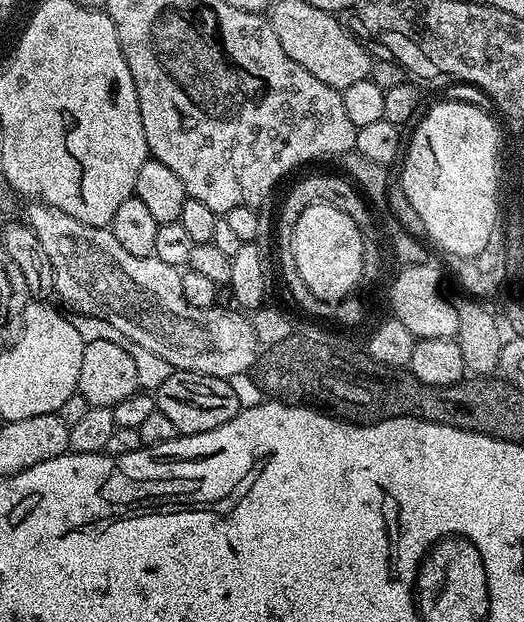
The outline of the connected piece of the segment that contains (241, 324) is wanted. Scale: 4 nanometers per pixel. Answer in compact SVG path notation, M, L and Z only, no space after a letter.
M42 203L28 205L31 206L27 209L25 221L35 232L37 239L41 239L41 247L45 250L45 255L49 255L49 263L53 263L55 293L63 296L69 304L79 305L80 314L107 320L120 338L126 339L131 345L140 344L159 355L175 371L184 369L190 373L204 373L210 377L226 379L238 373L246 373L256 364L261 344L255 337L252 322L238 308L219 309L218 304L193 307L193 303L185 299L185 291L181 291L183 273L176 266L161 263L161 259L153 255L129 255L129 251L125 251L125 247L121 247L121 243L113 239L110 228L81 223L81 219L73 219L73 215L57 211L57 207Z

